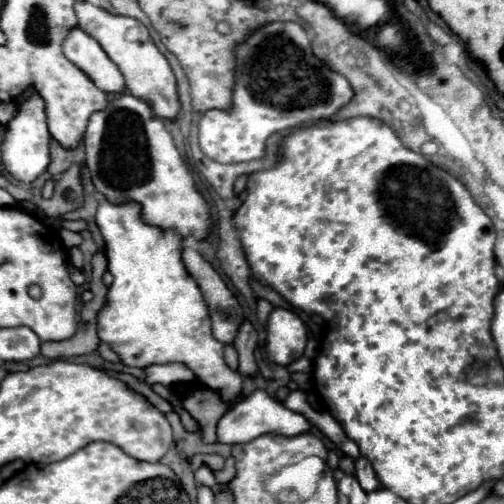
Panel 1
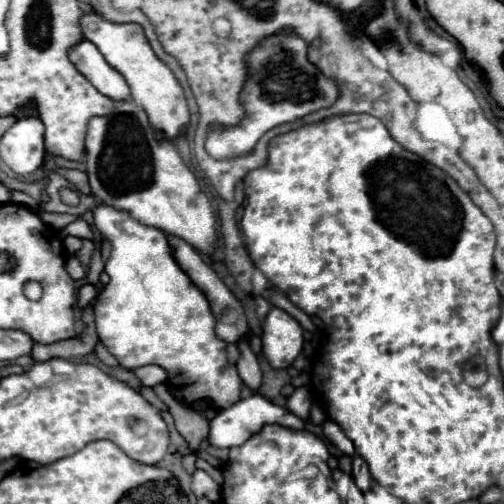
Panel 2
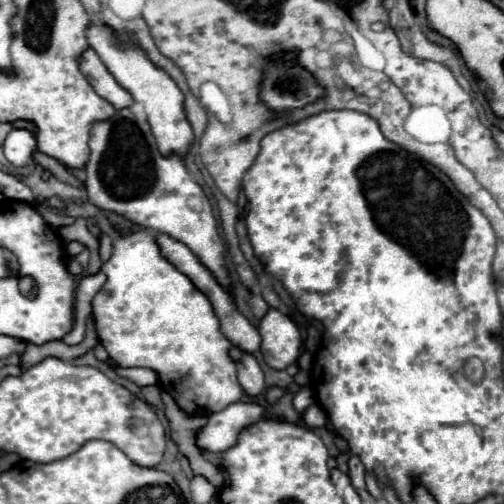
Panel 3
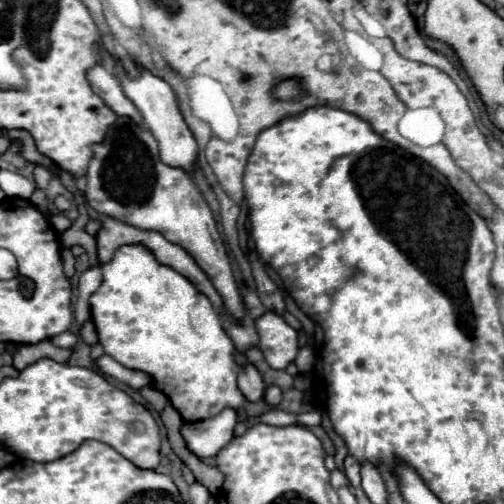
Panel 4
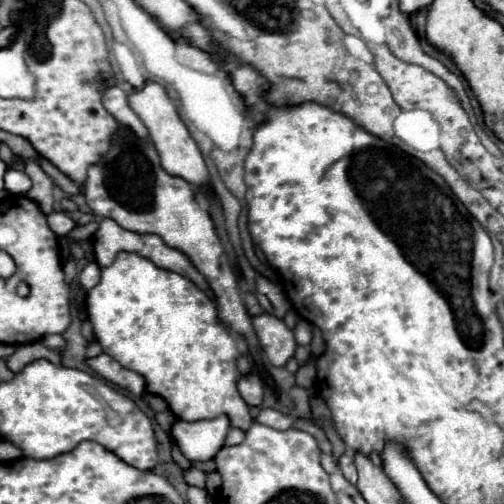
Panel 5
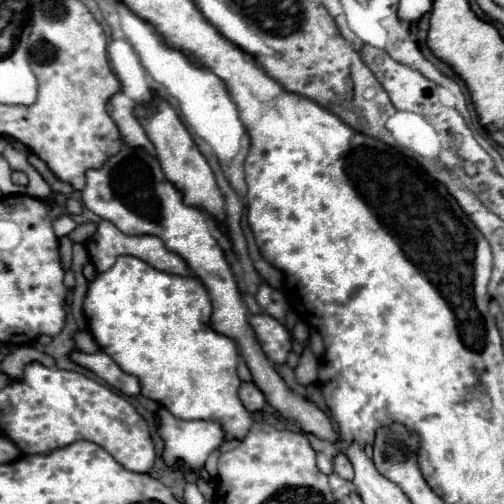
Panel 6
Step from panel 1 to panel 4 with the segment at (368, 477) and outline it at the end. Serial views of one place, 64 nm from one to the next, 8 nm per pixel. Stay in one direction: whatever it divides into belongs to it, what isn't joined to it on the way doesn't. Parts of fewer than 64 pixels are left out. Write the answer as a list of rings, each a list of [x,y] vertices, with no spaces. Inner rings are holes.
[[[350,454],[344,460],[344,474],[346,474],[346,478],[350,480],[350,484],[354,488],[360,486],[360,462],[354,456],[350,456]]]

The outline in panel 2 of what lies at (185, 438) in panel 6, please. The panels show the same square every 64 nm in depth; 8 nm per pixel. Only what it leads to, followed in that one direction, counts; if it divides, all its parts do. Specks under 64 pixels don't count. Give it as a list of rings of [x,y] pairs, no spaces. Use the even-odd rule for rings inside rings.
[[[252,394],[246,400],[238,400],[236,404],[232,404],[226,410],[218,410],[218,414],[210,420],[210,434],[208,434],[208,442],[214,448],[232,448],[232,446],[240,446],[244,444],[244,440],[248,440],[248,436],[252,436],[254,432],[258,432],[264,424],[282,424],[294,430],[304,428],[304,420],[300,420],[298,416],[294,416],[292,412],[272,404],[270,400],[266,400],[260,394]]]

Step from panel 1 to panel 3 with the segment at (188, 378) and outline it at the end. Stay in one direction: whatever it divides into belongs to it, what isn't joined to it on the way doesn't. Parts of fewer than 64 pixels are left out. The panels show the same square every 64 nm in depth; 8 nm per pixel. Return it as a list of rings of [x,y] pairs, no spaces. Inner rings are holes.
[[[112,366],[120,376],[132,380],[136,386],[150,386],[158,382],[158,374],[148,370],[148,368],[120,368],[120,366]]]

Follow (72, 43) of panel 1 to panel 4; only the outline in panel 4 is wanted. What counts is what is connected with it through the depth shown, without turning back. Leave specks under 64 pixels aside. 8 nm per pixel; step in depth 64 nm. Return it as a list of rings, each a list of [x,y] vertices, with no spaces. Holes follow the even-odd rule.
[[[96,66],[88,70],[88,80],[92,84],[92,90],[104,100],[104,104],[116,114],[116,116],[128,116],[132,122],[140,124],[138,110],[134,104],[124,96],[124,90],[114,74],[110,74],[104,66]]]

